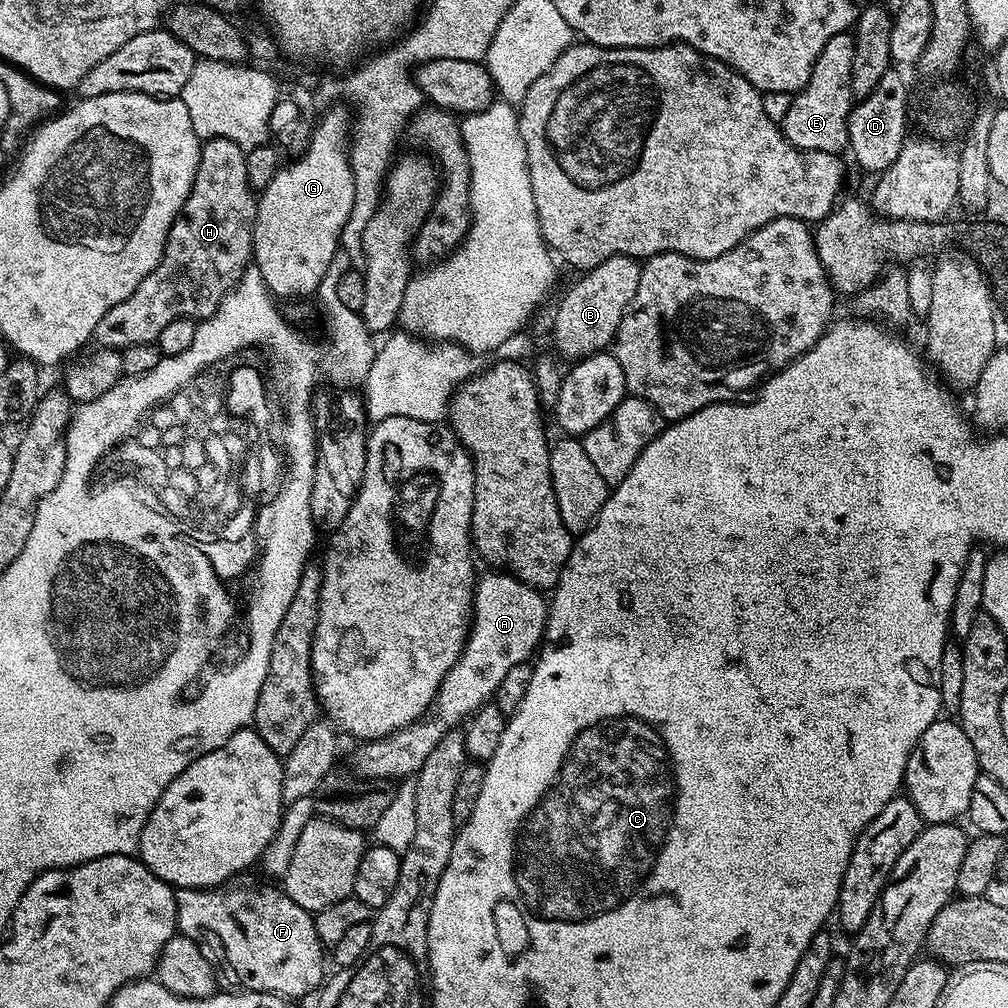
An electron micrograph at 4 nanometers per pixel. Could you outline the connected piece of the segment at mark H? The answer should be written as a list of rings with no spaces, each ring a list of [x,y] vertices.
[[[214,136],[211,140],[203,141],[198,170],[194,174],[194,186],[170,226],[158,266],[154,266],[154,270],[150,270],[150,274],[138,282],[138,290],[134,290],[130,298],[118,302],[118,306],[110,309],[102,322],[98,322],[94,333],[95,343],[101,348],[117,350],[135,344],[155,344],[158,334],[162,334],[162,330],[174,322],[174,318],[192,318],[199,322],[213,316],[222,298],[240,281],[244,269],[253,263],[252,235],[257,199],[257,193],[246,178],[245,149],[238,147],[232,140],[227,140],[225,136]]]

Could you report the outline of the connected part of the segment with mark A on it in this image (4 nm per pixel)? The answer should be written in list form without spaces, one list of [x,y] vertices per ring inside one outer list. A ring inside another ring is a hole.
[[[488,570],[479,577],[472,594],[472,614],[464,653],[454,666],[442,678],[440,690],[436,694],[434,710],[429,711],[423,718],[412,721],[405,728],[400,728],[390,736],[365,743],[357,758],[356,764],[368,776],[396,776],[408,778],[419,772],[422,762],[438,746],[438,742],[449,730],[467,721],[472,713],[477,712],[483,704],[489,703],[495,697],[498,682],[513,666],[527,664],[533,659],[534,653],[541,647],[544,639],[544,626],[548,618],[549,601],[544,600],[539,591],[522,582],[504,570]]]

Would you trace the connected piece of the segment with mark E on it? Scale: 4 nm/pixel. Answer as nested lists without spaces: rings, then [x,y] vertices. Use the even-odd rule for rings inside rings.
[[[851,31],[834,34],[814,62],[810,82],[795,93],[790,110],[782,121],[785,138],[805,152],[843,153],[848,148],[848,116],[854,107],[850,70],[854,66],[854,35]]]

